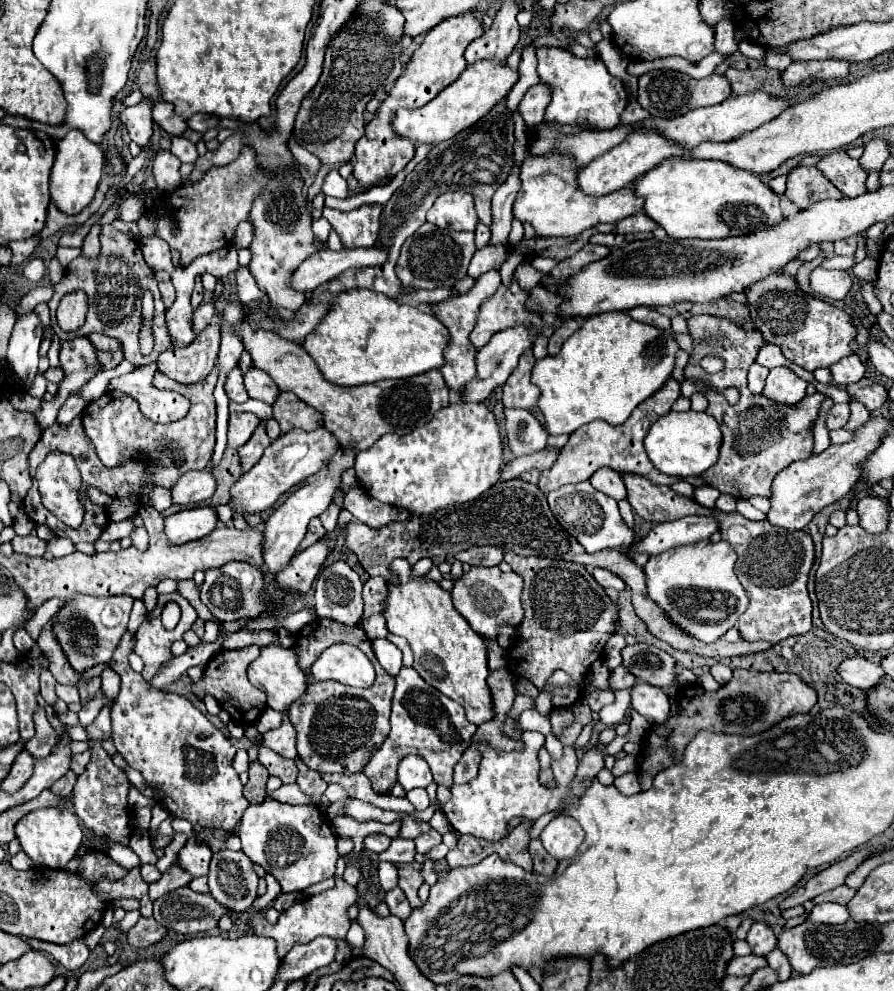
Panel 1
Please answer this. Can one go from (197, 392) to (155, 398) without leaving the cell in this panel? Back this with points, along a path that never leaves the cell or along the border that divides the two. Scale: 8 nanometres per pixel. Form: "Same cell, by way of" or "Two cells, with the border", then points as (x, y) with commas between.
Two cells, with the border (187, 414), (189, 413), (191, 408), (191, 400), (186, 395), (183, 395), (182, 392), (158, 388), (157, 384), (155, 383), (155, 379)

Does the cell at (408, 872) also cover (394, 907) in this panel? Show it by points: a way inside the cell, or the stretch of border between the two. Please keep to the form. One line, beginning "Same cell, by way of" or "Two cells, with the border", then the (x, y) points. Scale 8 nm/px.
Two cells, with the border (398, 886), (404, 891), (404, 894), (407, 896), (408, 902), (411, 904), (412, 908)

